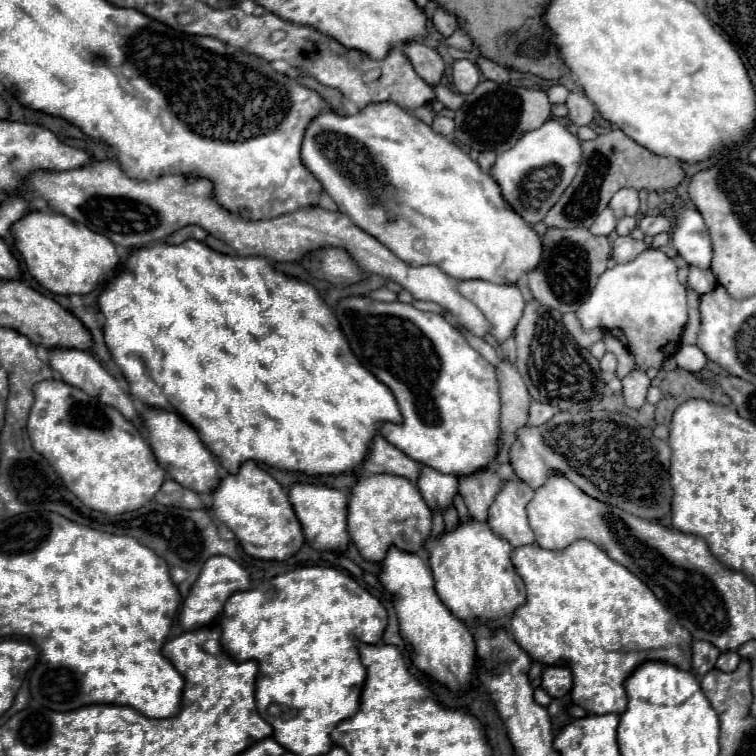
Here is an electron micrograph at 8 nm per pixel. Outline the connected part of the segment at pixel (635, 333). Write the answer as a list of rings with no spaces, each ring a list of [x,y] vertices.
[[[647,248],[627,264],[605,270],[589,300],[577,310],[581,328],[585,332],[601,328],[621,340],[633,354],[637,370],[659,370],[663,360],[673,356],[679,348],[687,324],[687,296],[685,286],[677,280],[677,272],[679,266],[675,260],[655,248]]]

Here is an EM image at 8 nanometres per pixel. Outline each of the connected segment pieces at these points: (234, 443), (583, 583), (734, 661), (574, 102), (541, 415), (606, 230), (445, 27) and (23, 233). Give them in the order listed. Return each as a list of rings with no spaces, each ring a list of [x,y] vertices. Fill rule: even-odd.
[[[185,240],[177,246],[143,246],[129,258],[127,268],[119,276],[115,276],[99,296],[99,312],[105,316],[105,342],[115,364],[121,368],[129,382],[131,396],[145,406],[177,412],[187,424],[197,430],[203,444],[221,460],[221,466],[227,472],[237,472],[237,468],[241,468],[245,460],[253,460],[257,464],[263,462],[285,472],[301,472],[309,478],[357,472],[357,464],[365,460],[365,452],[369,452],[369,440],[373,440],[373,436],[381,430],[381,424],[401,424],[403,420],[395,396],[357,360],[357,356],[349,348],[349,340],[345,340],[345,332],[337,328],[337,320],[333,320],[331,308],[317,294],[317,290],[307,282],[273,270],[273,266],[261,256],[225,256],[197,240]]]
[[[577,540],[571,546],[567,546],[561,552],[551,552],[551,550],[543,550],[539,546],[519,546],[513,550],[513,564],[517,574],[523,578],[525,588],[527,588],[527,604],[517,608],[511,622],[509,622],[509,630],[513,634],[513,638],[517,640],[517,644],[521,644],[521,648],[525,648],[525,652],[529,652],[529,656],[543,664],[543,666],[569,666],[573,672],[573,688],[571,688],[571,698],[577,706],[581,706],[583,710],[587,710],[589,714],[621,714],[625,712],[625,676],[629,676],[629,672],[633,672],[633,668],[637,668],[637,664],[643,664],[645,660],[663,660],[669,664],[675,664],[681,670],[691,670],[689,664],[689,644],[693,642],[693,638],[689,636],[689,632],[685,632],[685,628],[681,628],[681,624],[677,624],[677,620],[673,620],[673,614],[657,600],[657,596],[653,596],[653,592],[649,592],[649,588],[637,578],[633,576],[625,566],[617,564],[615,560],[611,560],[609,556],[605,556],[605,552],[601,552],[601,548],[597,548],[593,542],[589,540]]]
[[[723,652],[717,660],[717,668],[721,672],[733,672],[741,662],[741,656],[737,652]]]
[[[571,92],[567,98],[567,108],[569,108],[569,120],[575,126],[591,124],[595,114],[595,104],[583,92]]]
[[[533,402],[531,408],[529,408],[529,426],[541,426],[549,418],[553,418],[553,414],[555,414],[555,408],[551,404]]]
[[[605,208],[605,210],[597,216],[595,224],[589,228],[589,232],[593,232],[595,236],[609,236],[613,230],[615,230],[615,216],[613,216],[611,208]]]
[[[439,6],[437,12],[433,14],[433,24],[435,24],[435,28],[437,28],[443,36],[451,36],[451,34],[457,30],[459,20],[457,20],[457,16],[445,12],[445,10]],[[453,26],[455,26],[455,28],[453,28]]]
[[[25,214],[13,226],[13,240],[29,272],[53,294],[85,296],[93,292],[119,264],[117,248],[107,236],[101,236],[85,228],[85,224],[77,224],[61,214]]]

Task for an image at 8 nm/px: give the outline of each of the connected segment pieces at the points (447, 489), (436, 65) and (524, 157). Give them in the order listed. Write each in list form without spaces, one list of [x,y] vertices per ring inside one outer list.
[[[423,466],[421,476],[417,480],[417,488],[423,494],[423,500],[429,508],[445,512],[449,506],[453,506],[453,500],[459,492],[457,478],[449,474],[441,474],[429,466]]]
[[[407,42],[403,46],[403,52],[409,56],[415,72],[429,84],[429,86],[437,86],[441,84],[443,76],[445,76],[445,62],[443,58],[437,54],[437,50],[425,46],[423,42]]]
[[[547,120],[541,128],[527,132],[519,142],[497,156],[491,176],[499,182],[505,200],[519,212],[525,222],[537,224],[549,212],[549,208],[561,198],[565,188],[581,166],[581,140],[569,132],[559,120]]]

